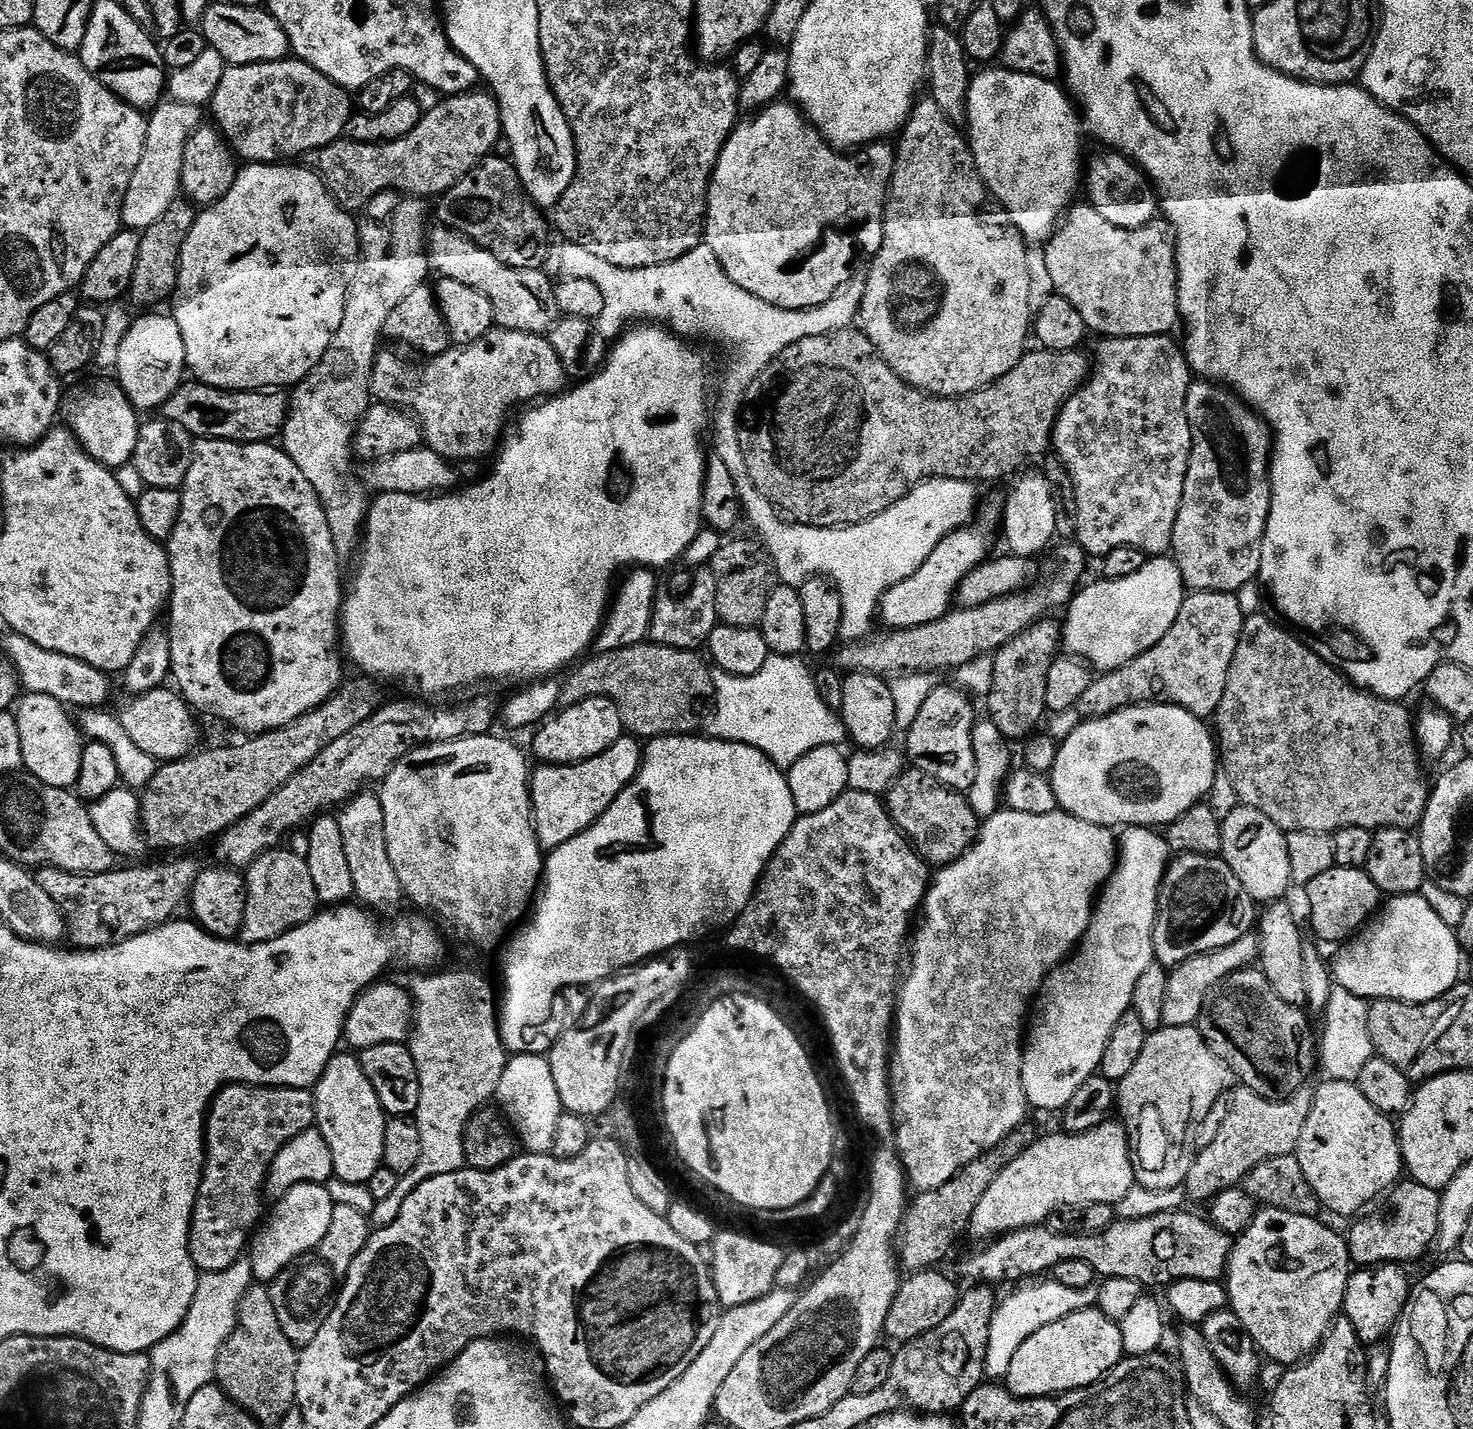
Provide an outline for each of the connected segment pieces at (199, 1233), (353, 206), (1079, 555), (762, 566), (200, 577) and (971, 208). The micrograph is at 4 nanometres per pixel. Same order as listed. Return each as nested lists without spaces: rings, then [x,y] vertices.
[[[230,1084],[227,1088],[222,1088],[220,1093],[212,1099],[212,1103],[208,1109],[208,1122],[204,1126],[204,1173],[202,1174],[200,1189],[196,1195],[196,1205],[194,1206],[194,1214],[192,1215],[192,1229],[190,1230],[190,1238],[188,1239],[192,1260],[201,1273],[226,1270],[230,1266],[234,1266],[234,1262],[245,1255],[246,1249],[250,1244],[250,1237],[255,1233],[266,1212],[264,1200],[266,1201],[268,1172],[272,1169],[274,1158],[278,1158],[278,1150],[282,1150],[282,1146],[286,1146],[286,1142],[290,1142],[298,1134],[302,1134],[308,1128],[313,1127],[315,1123],[316,1098],[306,1088],[265,1088],[263,1086],[249,1086],[246,1084]]]
[[[480,91],[463,92],[441,99],[441,104],[434,105],[432,109],[429,107],[425,111],[418,126],[414,126],[414,130],[410,130],[406,138],[398,138],[385,144],[359,144],[341,138],[330,146],[307,152],[302,157],[303,163],[320,175],[320,180],[328,187],[328,192],[346,211],[353,214],[359,213],[368,201],[383,192],[399,192],[417,198],[439,198],[451,190],[479,160],[493,155],[494,134],[499,133],[502,128],[498,119],[498,100],[491,91]]]
[[[1064,542],[1060,545],[1062,545],[1061,548],[1045,564],[1042,564],[1042,571],[1039,573],[1035,583],[1025,588],[1023,592],[1015,592],[1006,598],[998,598],[994,602],[986,602],[986,606],[956,608],[926,626],[888,630],[883,633],[885,636],[872,634],[863,640],[845,643],[835,653],[835,656],[837,655],[836,661],[834,661],[835,667],[843,670],[845,673],[869,672],[875,676],[892,678],[895,672],[944,672],[947,668],[955,670],[983,656],[992,656],[1000,648],[1006,646],[1010,642],[1010,638],[1018,638],[1018,634],[1022,634],[1022,630],[1034,626],[1049,614],[1055,613],[1052,612],[1055,608],[1064,610],[1071,604],[1073,596],[1076,595],[1082,584],[1080,579],[1084,576],[1086,553],[1075,542]]]
[[[759,539],[732,540],[721,543],[710,565],[716,587],[716,615],[720,624],[739,628],[755,628],[762,614],[766,614],[766,602],[778,586],[776,568]]]
[[[200,438],[191,445],[191,449],[192,465],[186,474],[184,486],[180,492],[182,510],[178,514],[178,526],[174,526],[174,534],[166,542],[168,561],[170,562],[170,570],[172,571],[172,595],[170,597],[170,612],[172,608],[172,628],[170,627],[170,639],[172,641],[172,645],[170,646],[170,658],[172,659],[171,679],[174,681],[174,684],[176,680],[177,685],[175,684],[175,687],[193,709],[208,708],[210,715],[217,716],[218,719],[225,720],[228,724],[233,724],[240,732],[248,732],[244,734],[272,732],[275,728],[284,728],[288,724],[293,724],[295,720],[302,718],[307,712],[312,712],[320,707],[320,705],[329,703],[342,683],[341,677],[336,677],[336,667],[340,664],[339,658],[336,657],[336,648],[338,652],[338,617],[342,612],[342,588],[340,592],[340,580],[336,577],[338,557],[336,547],[334,546],[334,538],[330,534],[330,522],[326,522],[324,507],[314,490],[314,486],[310,486],[306,474],[302,474],[302,470],[298,470],[298,466],[294,466],[294,462],[284,452],[283,447],[277,446],[272,442],[267,444],[239,444],[238,442],[230,442],[229,440],[206,440]]]
[[[931,98],[917,99],[916,104],[912,107],[912,113],[908,116],[908,122],[904,125],[899,133],[898,141],[895,145],[896,161],[894,162],[894,174],[892,181],[888,184],[888,198],[884,201],[884,241],[882,246],[871,257],[870,263],[867,265],[869,272],[869,281],[866,282],[866,294],[862,297],[862,304],[858,317],[858,327],[861,332],[866,334],[866,338],[870,338],[870,342],[878,350],[878,354],[890,366],[890,370],[894,370],[894,374],[898,374],[898,378],[902,378],[910,386],[914,386],[919,392],[927,392],[930,396],[969,396],[971,392],[977,392],[983,388],[989,388],[995,380],[1001,380],[1006,374],[1010,374],[1010,370],[1014,370],[1014,366],[1018,366],[1018,362],[1023,358],[1026,349],[1030,344],[1030,329],[1034,324],[1034,303],[1032,304],[1032,268],[1028,265],[1028,248],[1029,245],[1024,239],[1024,235],[1017,230],[1015,226],[1007,226],[1008,228],[991,228],[982,217],[979,216],[980,207],[984,204],[984,196],[986,197],[986,189],[980,175],[972,163],[972,157],[969,155],[969,146],[967,139],[962,135],[961,129],[953,124],[951,120],[945,118],[938,102],[934,102]]]

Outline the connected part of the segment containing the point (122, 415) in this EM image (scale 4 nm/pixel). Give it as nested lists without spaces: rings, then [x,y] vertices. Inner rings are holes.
[[[115,379],[96,380],[93,384],[78,389],[72,405],[69,408],[67,405],[66,416],[67,412],[67,427],[84,447],[87,456],[113,470],[123,468],[131,461],[134,446],[140,437],[141,421],[138,419],[136,407],[130,402],[130,398],[126,398]]]

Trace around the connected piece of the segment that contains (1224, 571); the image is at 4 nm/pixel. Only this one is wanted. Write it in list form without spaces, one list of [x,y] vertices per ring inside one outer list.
[[[1203,378],[1197,379],[1186,394],[1186,418],[1190,422],[1192,453],[1188,459],[1178,522],[1174,522],[1170,552],[1189,593],[1235,594],[1259,577],[1262,566],[1262,546],[1272,505],[1270,465],[1274,437],[1266,421],[1233,389]]]

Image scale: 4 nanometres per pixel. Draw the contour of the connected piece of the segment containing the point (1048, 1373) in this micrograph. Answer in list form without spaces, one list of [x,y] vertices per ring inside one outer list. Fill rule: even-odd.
[[[1097,1307],[1078,1310],[1050,1326],[1042,1326],[1038,1334],[1026,1338],[1010,1362],[1006,1377],[1008,1391],[1016,1396],[1058,1396],[1091,1384],[1097,1384],[1109,1370],[1125,1359],[1122,1330],[1119,1323],[1102,1314]]]

